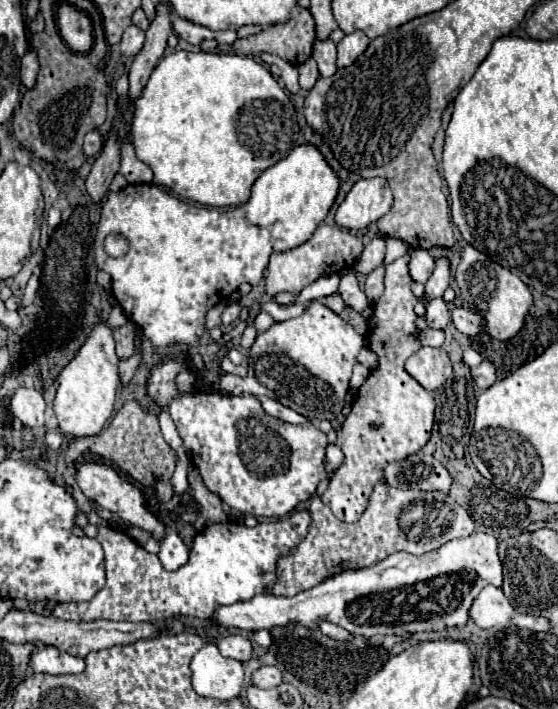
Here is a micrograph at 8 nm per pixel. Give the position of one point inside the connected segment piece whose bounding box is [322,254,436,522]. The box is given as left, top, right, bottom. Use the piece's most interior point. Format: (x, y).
(391, 396)

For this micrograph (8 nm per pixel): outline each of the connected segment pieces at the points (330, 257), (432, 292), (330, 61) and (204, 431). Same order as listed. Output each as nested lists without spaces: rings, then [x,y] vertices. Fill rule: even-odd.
[[[320,224],[318,230],[314,232],[314,236],[292,248],[286,252],[276,252],[270,256],[270,264],[266,268],[266,292],[270,296],[276,296],[278,292],[300,292],[304,286],[308,286],[310,282],[318,280],[320,276],[326,274],[336,274],[342,268],[348,268],[356,262],[356,258],[362,252],[362,240],[350,232],[348,228],[342,226],[328,226],[328,224]]]
[[[440,256],[440,258],[436,258],[436,268],[426,282],[428,300],[432,300],[436,296],[442,296],[444,290],[448,288],[448,284],[450,284],[450,258]]]
[[[316,40],[314,50],[312,50],[312,58],[318,62],[318,70],[324,78],[328,78],[336,72],[336,44],[334,42]]]
[[[184,356],[180,358],[166,358],[158,364],[148,380],[148,394],[156,400],[162,408],[170,404],[170,416],[178,428],[180,438],[184,440],[186,448],[192,452],[194,464],[198,466],[206,488],[218,494],[230,508],[252,514],[252,516],[286,516],[290,514],[300,502],[306,502],[316,494],[318,482],[324,478],[324,450],[328,446],[328,438],[320,432],[312,422],[304,426],[294,426],[272,418],[264,412],[260,400],[256,396],[224,396],[224,394],[188,394],[174,398],[176,384],[174,378],[180,370],[186,368]]]

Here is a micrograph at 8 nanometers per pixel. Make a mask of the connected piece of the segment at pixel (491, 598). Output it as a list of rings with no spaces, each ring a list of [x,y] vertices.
[[[486,586],[470,608],[470,618],[484,630],[504,630],[514,614],[512,604],[500,588]]]

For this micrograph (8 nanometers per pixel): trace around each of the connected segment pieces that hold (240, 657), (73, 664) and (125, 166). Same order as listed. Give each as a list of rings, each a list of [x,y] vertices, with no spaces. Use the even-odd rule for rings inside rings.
[[[228,634],[222,640],[216,642],[218,650],[222,656],[238,660],[238,662],[248,662],[254,658],[254,648],[252,642],[240,634]]]
[[[48,646],[48,650],[36,650],[30,656],[30,670],[34,674],[52,674],[52,676],[60,676],[60,674],[80,674],[84,670],[84,660],[82,658],[74,658],[66,652],[60,652],[52,646]]]
[[[122,142],[122,166],[120,166],[120,174],[132,182],[132,184],[138,184],[138,182],[146,182],[150,184],[154,174],[150,170],[150,166],[146,166],[144,162],[140,162],[134,154],[134,148],[130,142]]]

